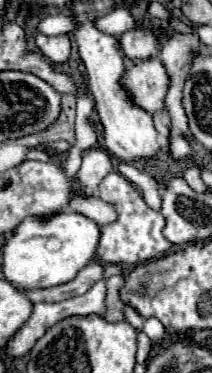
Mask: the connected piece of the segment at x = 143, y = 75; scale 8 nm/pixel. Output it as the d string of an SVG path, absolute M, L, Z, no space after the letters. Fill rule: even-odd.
M158 57L138 61L124 71L122 85L132 97L132 103L148 113L164 109L164 95L168 91L168 75Z

